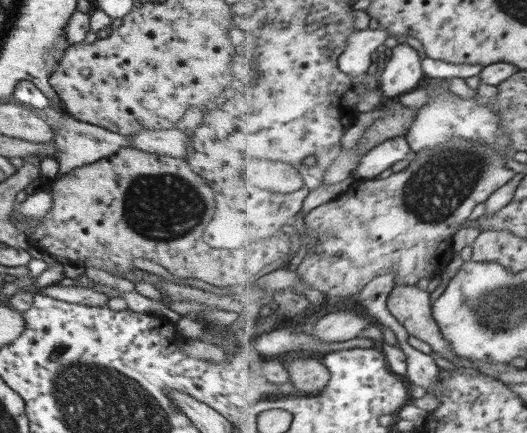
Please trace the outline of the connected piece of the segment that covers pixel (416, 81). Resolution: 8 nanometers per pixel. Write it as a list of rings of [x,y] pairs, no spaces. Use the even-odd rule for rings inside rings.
[[[407,42],[393,48],[390,61],[382,74],[381,90],[389,99],[397,99],[418,90],[427,77],[421,54]]]

